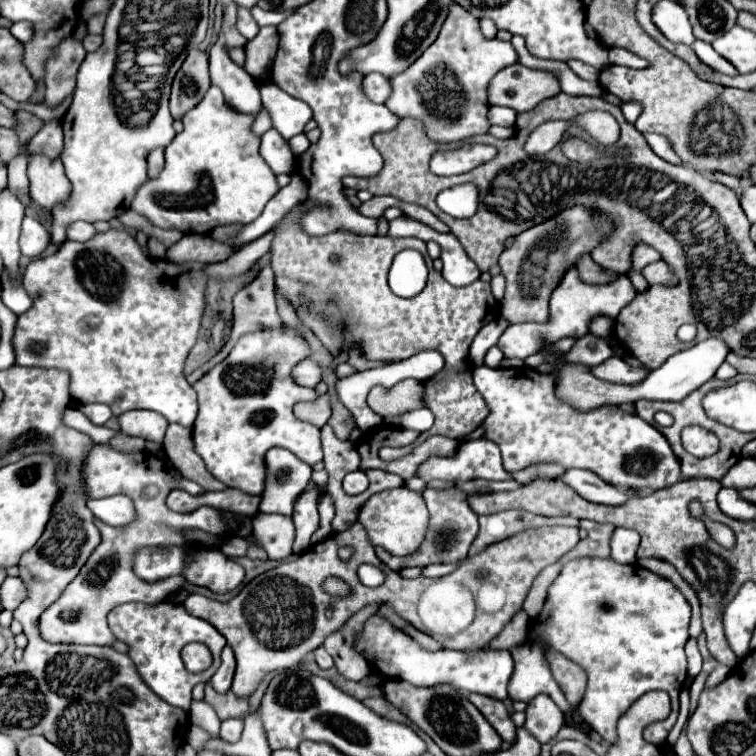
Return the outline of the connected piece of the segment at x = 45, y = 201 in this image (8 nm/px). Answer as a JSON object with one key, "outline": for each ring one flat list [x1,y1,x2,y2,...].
{"outline":[[45,154,29,156,27,176,31,182,31,198,49,210,69,196,69,180,59,158,49,158]]}

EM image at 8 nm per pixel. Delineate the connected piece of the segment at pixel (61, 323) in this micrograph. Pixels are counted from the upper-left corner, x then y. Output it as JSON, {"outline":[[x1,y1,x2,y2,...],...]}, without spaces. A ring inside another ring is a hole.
{"outline":[[107,230,107,232,99,232,95,234,91,240,87,242,63,242,61,248,47,258,37,258,33,260,27,268,25,268,25,276,23,276,23,286,29,294,29,298,33,300,33,306,17,316,17,326,15,326,15,334,13,334,13,348,15,348,15,364,17,366,33,366,33,368,57,368,57,370,67,370,71,374,71,384,69,384,69,394,77,404,89,404,89,402,101,402,107,404,115,416,127,412,127,410,135,410,135,408,145,408,145,410,153,410,163,414,169,422,177,422,185,428,191,428,197,416,197,394,195,390,187,384,185,376,183,376,183,364,185,358,189,354,189,350,193,348,193,342,197,340,197,330,199,330,199,322,201,322,201,314,203,314,203,292,207,286,207,280,203,276,203,266,205,264,189,264,189,266,177,266,165,260,151,260,145,258,141,248,137,246,135,238,129,236,123,230],[31,342,43,342,47,344,47,350,41,356,35,356,29,352,29,344]]}

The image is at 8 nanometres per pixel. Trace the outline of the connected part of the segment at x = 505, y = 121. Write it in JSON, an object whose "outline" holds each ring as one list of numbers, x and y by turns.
{"outline":[[489,106,487,112,487,120,489,124,499,124,499,126,515,126,515,110,503,108,503,106]]}

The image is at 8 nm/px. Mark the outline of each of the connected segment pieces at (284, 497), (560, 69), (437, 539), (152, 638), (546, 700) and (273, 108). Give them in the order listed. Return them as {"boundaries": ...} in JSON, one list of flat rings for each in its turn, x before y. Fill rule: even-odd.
{"boundaries":[[[275,446,265,454,267,464,267,488,261,494,259,512,265,514,293,514,295,498,305,490,311,480,311,466,297,460,289,450]],[[513,36,511,44,519,56,519,64,533,68,533,70,547,70,553,72,559,80,561,92,569,94,569,96,601,96,601,86,597,82,585,82,583,78,577,78,577,74,573,74,573,70,565,64,565,62,555,62,555,60,541,60,541,58,533,58,529,56,529,52,525,50,525,40,521,36]],[[423,490,423,498,429,508,429,530,423,544,409,556,397,558,385,550,375,550,377,558,391,570,401,570,409,566,427,566,427,564,453,564,467,558,467,550,479,532,477,514,467,504,467,494,461,490]],[[141,602,121,604,109,612,109,628,117,640,121,640,129,646,127,656,133,660,143,682,157,696,161,696,167,704,181,708,183,712,189,712,193,686,199,682,209,682,211,676,215,674,215,670,221,662,221,650,227,644,225,638,217,632,217,628,213,628,209,622,195,618,181,604,171,604,171,602,161,602,161,604,153,604,153,606,151,604,147,606],[195,640,207,644,213,654,211,670,207,670,203,674,187,674,187,670,181,662,181,656,179,656,183,644,189,644]],[[537,694,525,708,523,728,541,744,547,744,565,726,565,716,547,694]],[[263,84,261,98,263,98,263,106,271,116,273,126,279,130,279,134,285,140,289,140,295,134,301,134,305,124,313,118,313,110,305,102,289,96,279,86]]]}

